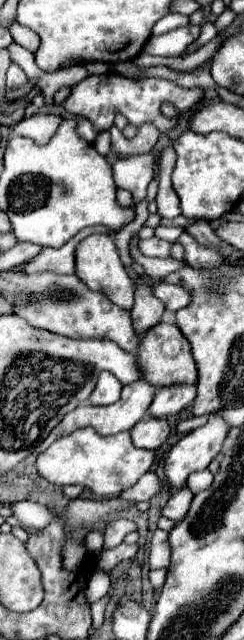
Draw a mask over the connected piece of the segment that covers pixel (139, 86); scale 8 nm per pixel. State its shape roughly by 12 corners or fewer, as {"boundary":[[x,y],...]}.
{"boundary":[[90,75],[64,109],[108,131],[116,113],[130,125],[172,131],[204,89],[170,79]]}

